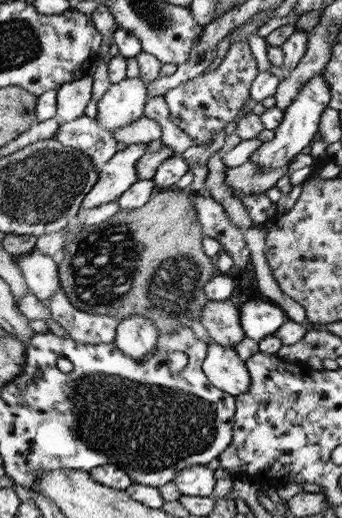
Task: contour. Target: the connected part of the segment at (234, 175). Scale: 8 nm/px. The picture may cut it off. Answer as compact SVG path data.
M251 160L245 162L244 164L238 166L238 167L232 167L226 169L226 179L225 182L228 184L228 186L236 192L238 195L260 195L260 194L265 194L268 190L271 188L274 188L277 186L278 180L288 172L288 166L290 165L287 164L286 166L283 166L282 168L275 168L274 170L271 170L270 172L266 172L263 170L263 168L260 168L255 162L252 162Z

